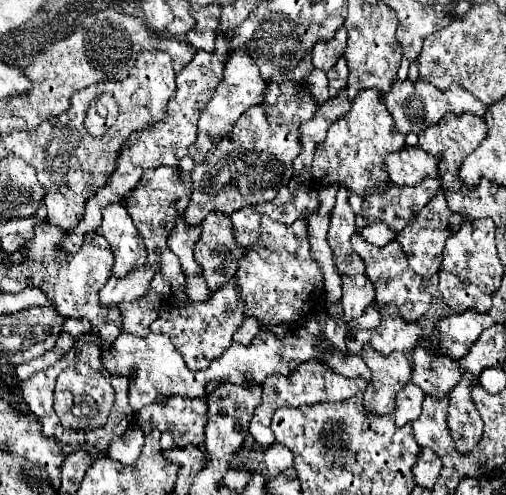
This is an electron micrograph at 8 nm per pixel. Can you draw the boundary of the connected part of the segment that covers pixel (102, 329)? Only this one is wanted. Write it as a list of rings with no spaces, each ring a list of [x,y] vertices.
[[[105,322],[103,326],[99,326],[97,328],[97,332],[99,332],[99,336],[105,340],[105,342],[111,342],[111,340],[115,340],[115,336],[121,332],[115,324],[111,324],[111,322]]]

